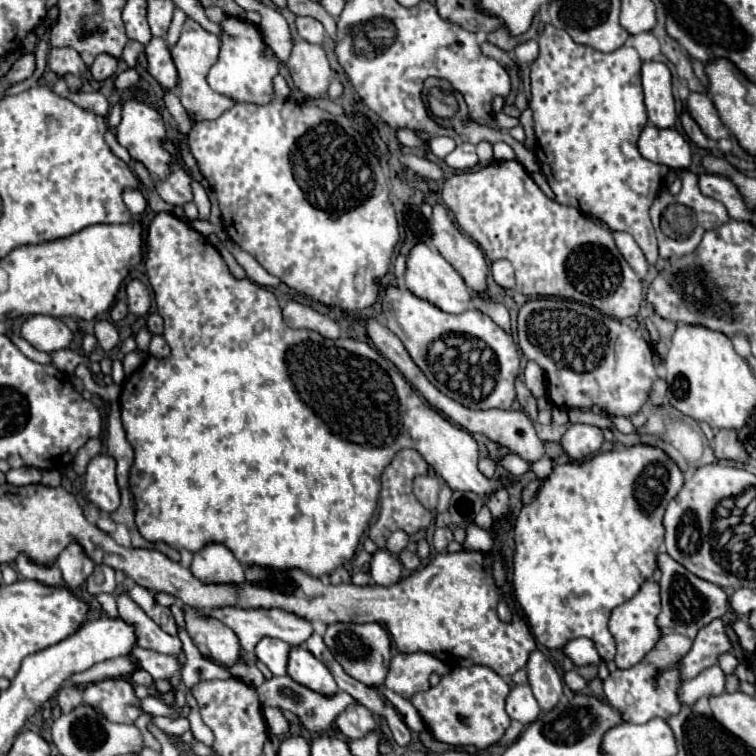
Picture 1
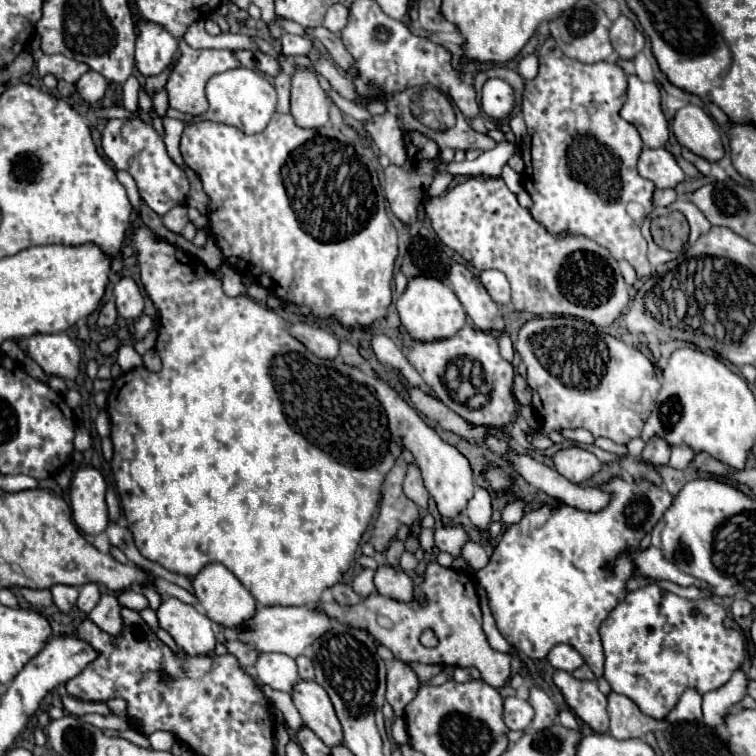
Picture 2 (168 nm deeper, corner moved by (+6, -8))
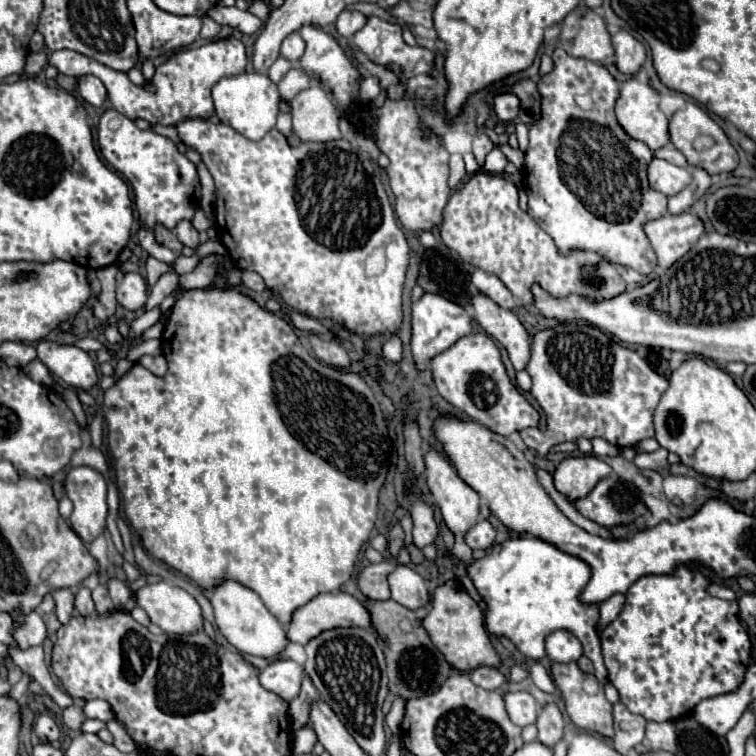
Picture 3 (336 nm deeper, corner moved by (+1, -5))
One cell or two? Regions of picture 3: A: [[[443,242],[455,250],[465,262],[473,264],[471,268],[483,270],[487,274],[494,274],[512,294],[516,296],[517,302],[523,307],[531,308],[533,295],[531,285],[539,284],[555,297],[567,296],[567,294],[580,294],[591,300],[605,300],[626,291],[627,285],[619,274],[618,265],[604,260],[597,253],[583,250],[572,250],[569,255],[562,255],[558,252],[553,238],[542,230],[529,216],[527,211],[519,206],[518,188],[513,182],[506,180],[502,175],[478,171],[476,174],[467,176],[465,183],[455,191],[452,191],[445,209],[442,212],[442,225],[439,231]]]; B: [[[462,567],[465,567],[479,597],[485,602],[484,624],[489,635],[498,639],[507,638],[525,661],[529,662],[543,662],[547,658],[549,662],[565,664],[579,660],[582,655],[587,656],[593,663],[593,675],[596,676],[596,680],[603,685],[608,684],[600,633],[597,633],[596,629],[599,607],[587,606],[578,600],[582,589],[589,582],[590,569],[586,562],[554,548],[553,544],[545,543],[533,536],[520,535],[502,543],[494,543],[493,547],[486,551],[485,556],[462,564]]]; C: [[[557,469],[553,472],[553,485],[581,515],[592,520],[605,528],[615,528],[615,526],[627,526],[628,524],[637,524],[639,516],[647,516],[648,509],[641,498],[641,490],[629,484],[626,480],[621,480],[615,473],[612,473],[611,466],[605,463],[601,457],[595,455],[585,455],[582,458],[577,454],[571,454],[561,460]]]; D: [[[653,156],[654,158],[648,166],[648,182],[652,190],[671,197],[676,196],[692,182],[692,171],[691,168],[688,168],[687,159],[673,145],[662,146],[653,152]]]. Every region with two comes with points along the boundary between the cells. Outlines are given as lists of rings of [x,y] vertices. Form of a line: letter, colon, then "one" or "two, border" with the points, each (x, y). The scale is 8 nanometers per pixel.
A: one
B: two, border (583, 654), (581, 644), (567, 629), (555, 629), (544, 639), (546, 657)
C: two, border (612, 473), (603, 477), (587, 495), (577, 499), (574, 504)
D: two, border (654, 158), (666, 159), (676, 165), (687, 167)

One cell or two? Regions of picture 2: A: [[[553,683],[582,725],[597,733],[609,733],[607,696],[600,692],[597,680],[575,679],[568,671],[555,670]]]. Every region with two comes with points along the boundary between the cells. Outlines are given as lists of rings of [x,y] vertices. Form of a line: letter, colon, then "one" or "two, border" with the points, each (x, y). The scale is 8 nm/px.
A: one

